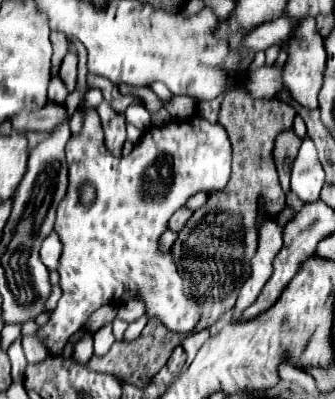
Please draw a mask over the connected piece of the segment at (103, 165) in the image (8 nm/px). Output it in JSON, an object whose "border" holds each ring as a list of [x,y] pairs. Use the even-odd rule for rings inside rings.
{"border":[[[85,98],[77,106],[83,110],[83,126],[79,134],[71,134],[71,142],[67,142],[67,166],[69,166],[69,184],[67,194],[63,202],[59,202],[57,218],[55,218],[55,232],[61,238],[63,254],[59,258],[59,286],[63,290],[63,296],[51,312],[49,322],[37,330],[37,338],[47,348],[51,356],[59,356],[67,344],[67,340],[83,328],[87,318],[101,308],[103,304],[123,304],[129,300],[141,300],[145,304],[145,314],[151,318],[159,318],[161,324],[177,334],[189,334],[199,318],[201,308],[191,302],[183,292],[183,280],[177,272],[177,264],[171,256],[171,252],[159,252],[159,238],[167,230],[169,218],[185,206],[185,202],[197,194],[197,192],[221,192],[225,190],[231,176],[232,147],[227,132],[219,124],[209,124],[201,116],[189,118],[189,120],[171,120],[163,126],[153,126],[145,132],[145,136],[139,140],[135,150],[129,158],[113,158],[109,150],[103,144],[103,128],[99,122],[99,116],[93,106],[85,102]],[[159,164],[167,166],[167,182],[171,182],[171,188],[165,194],[159,196],[145,196],[143,186],[149,180],[149,170],[159,170]],[[83,182],[93,182],[97,188],[97,200],[93,206],[83,206],[79,202],[79,186]]]}

